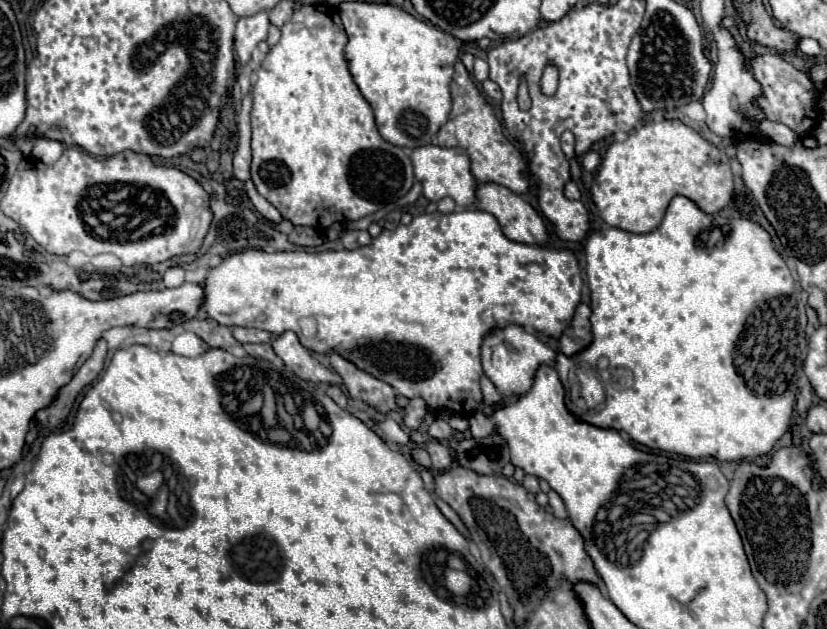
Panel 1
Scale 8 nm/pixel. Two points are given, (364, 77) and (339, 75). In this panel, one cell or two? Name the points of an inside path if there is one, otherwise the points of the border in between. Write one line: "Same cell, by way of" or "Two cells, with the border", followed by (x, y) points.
Two cells, with the border (341, 21), (348, 37), (344, 48), (344, 56), (347, 60), (351, 77), (359, 88), (361, 95), (371, 105), (377, 129), (379, 130)

